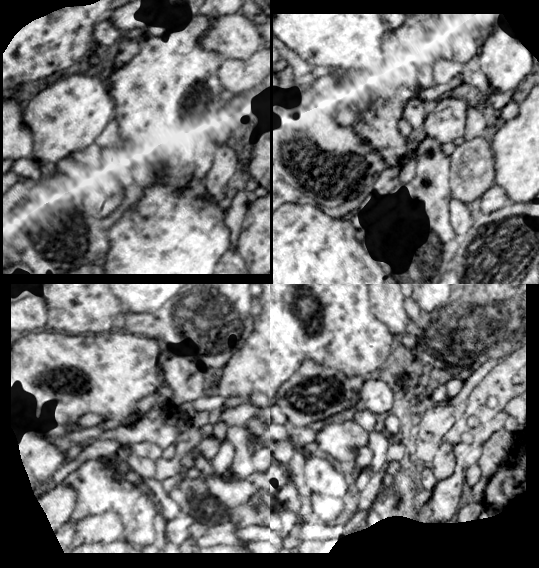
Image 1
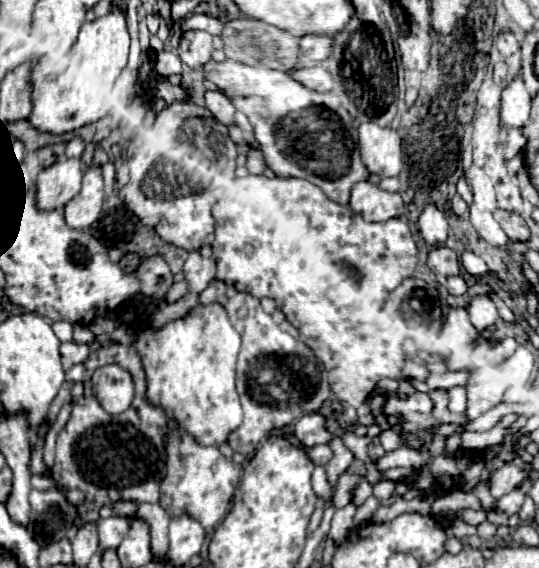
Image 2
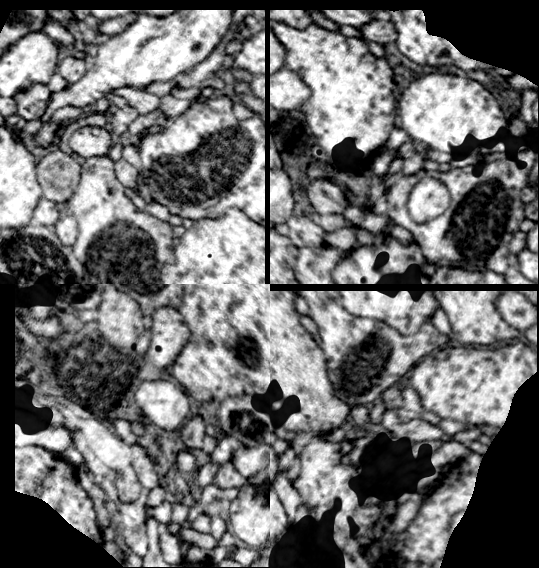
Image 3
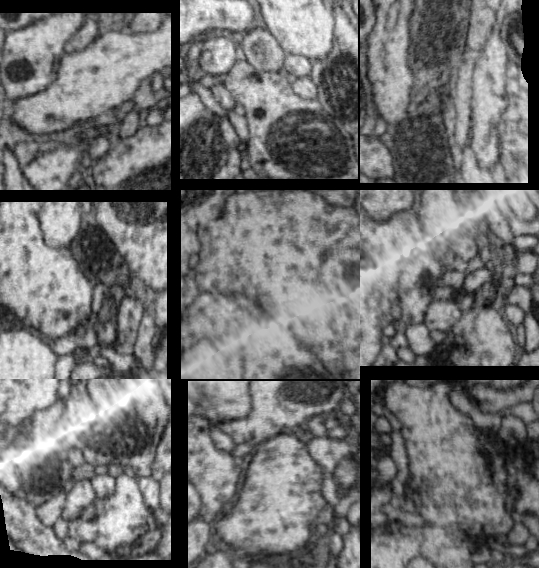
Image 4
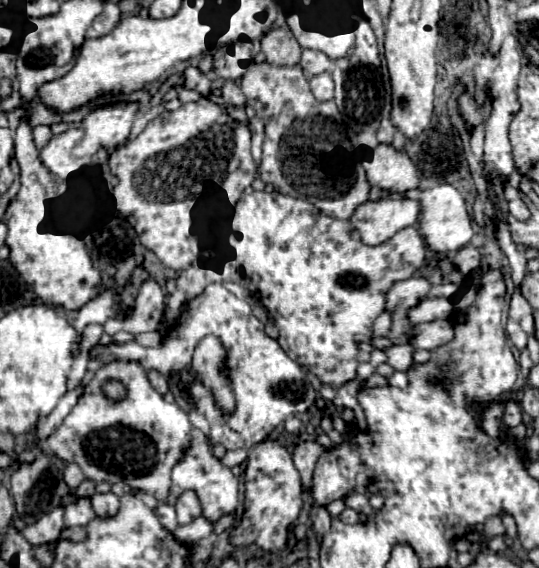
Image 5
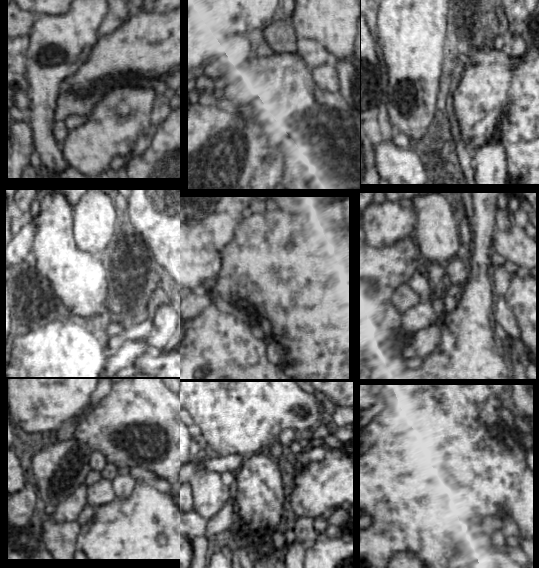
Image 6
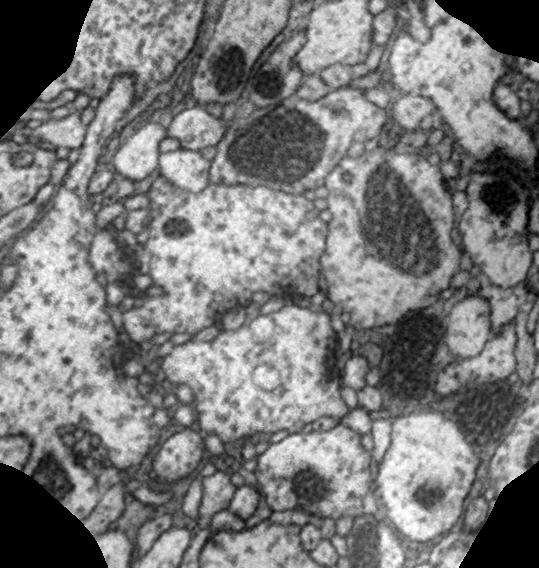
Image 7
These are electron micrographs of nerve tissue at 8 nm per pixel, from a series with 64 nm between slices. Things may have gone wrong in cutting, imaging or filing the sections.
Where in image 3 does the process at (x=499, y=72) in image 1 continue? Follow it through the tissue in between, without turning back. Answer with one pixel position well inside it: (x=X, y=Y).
(x=31, y=61)

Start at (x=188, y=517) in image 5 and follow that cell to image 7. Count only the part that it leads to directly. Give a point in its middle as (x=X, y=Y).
(x=244, y=500)

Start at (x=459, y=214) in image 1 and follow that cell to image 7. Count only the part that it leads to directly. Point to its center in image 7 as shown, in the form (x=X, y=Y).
(x=312, y=87)

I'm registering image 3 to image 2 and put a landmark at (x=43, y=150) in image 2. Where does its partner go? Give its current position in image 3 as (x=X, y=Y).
(x=251, y=20)

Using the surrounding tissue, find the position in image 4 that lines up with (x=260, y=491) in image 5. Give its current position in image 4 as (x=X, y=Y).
(x=268, y=484)

